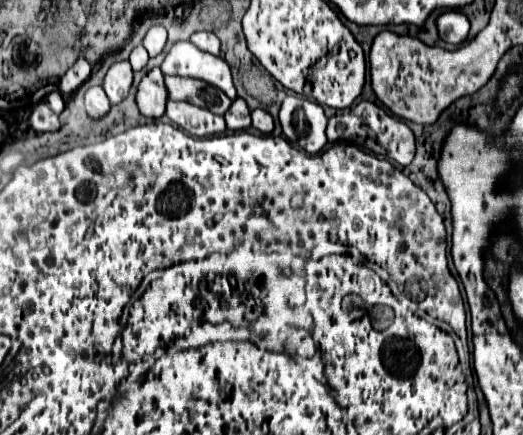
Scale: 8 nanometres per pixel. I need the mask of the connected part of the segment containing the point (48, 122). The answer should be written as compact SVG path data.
M37 104L33 114L31 114L31 126L37 132L57 132L61 128L61 122L57 118L57 114L47 106L47 104Z

